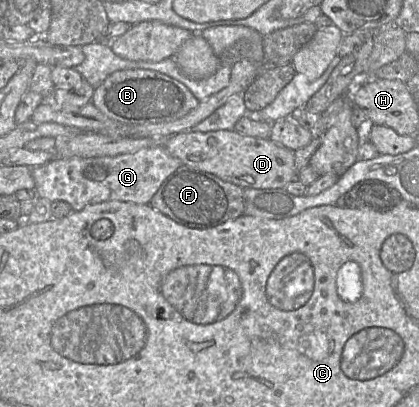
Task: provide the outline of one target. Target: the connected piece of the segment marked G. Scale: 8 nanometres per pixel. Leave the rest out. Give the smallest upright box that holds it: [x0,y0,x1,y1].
[31,145,182,211]

